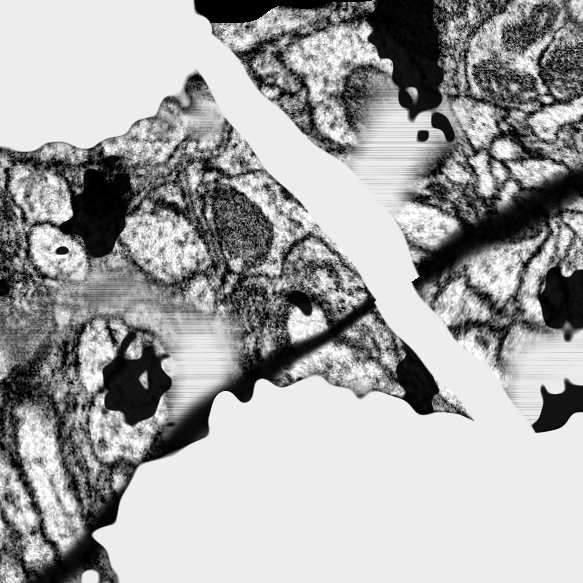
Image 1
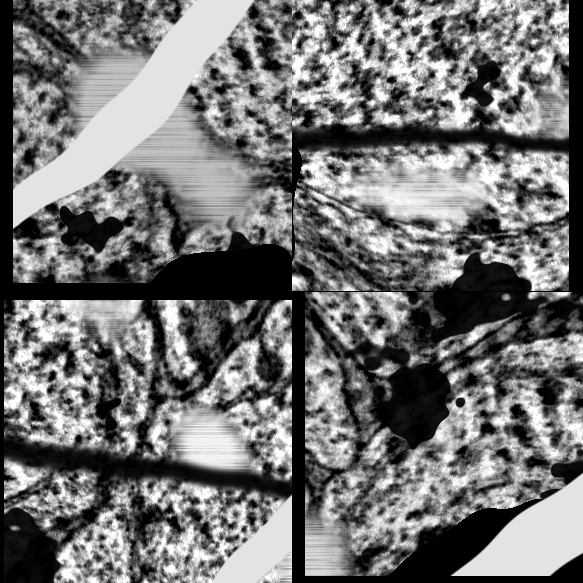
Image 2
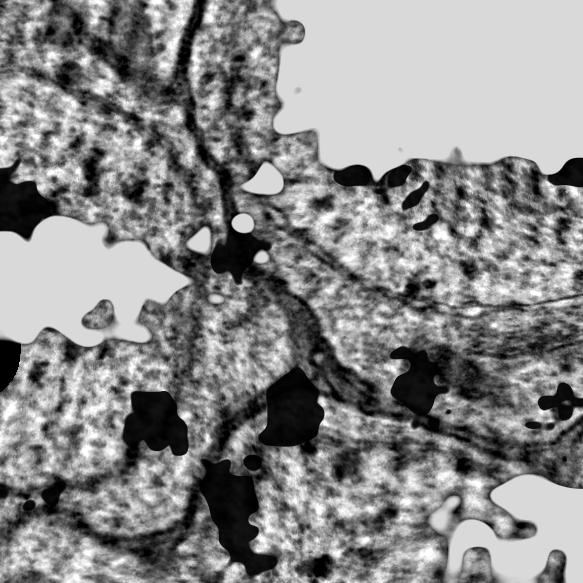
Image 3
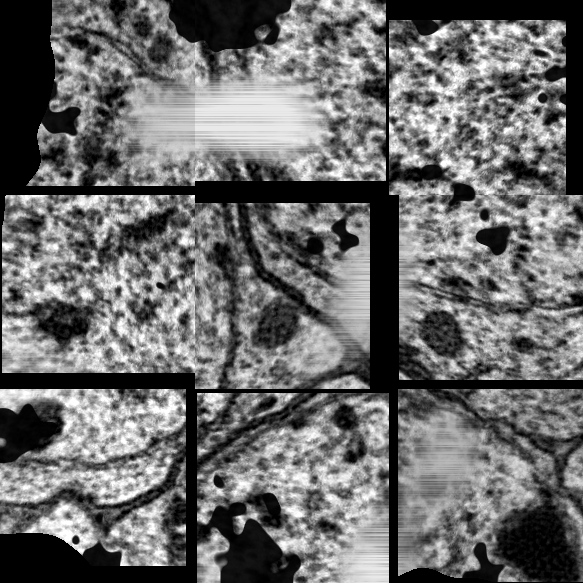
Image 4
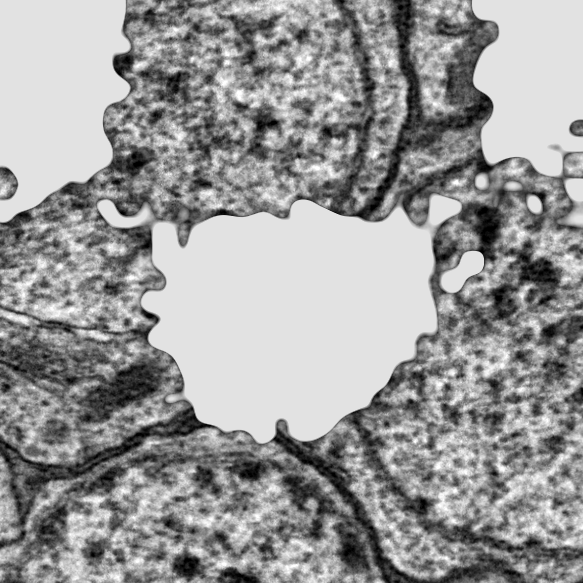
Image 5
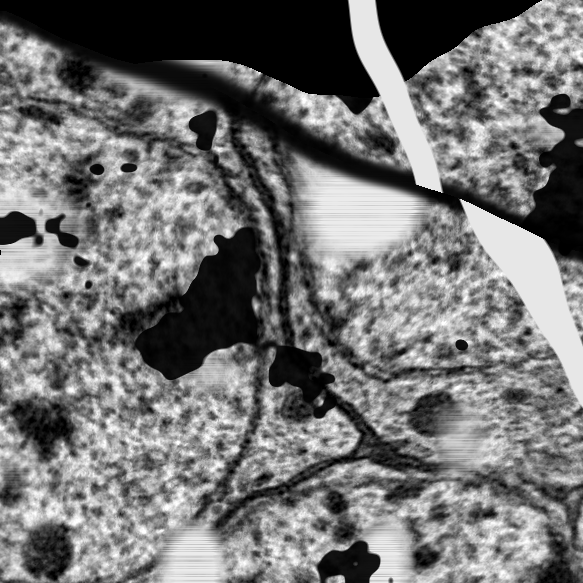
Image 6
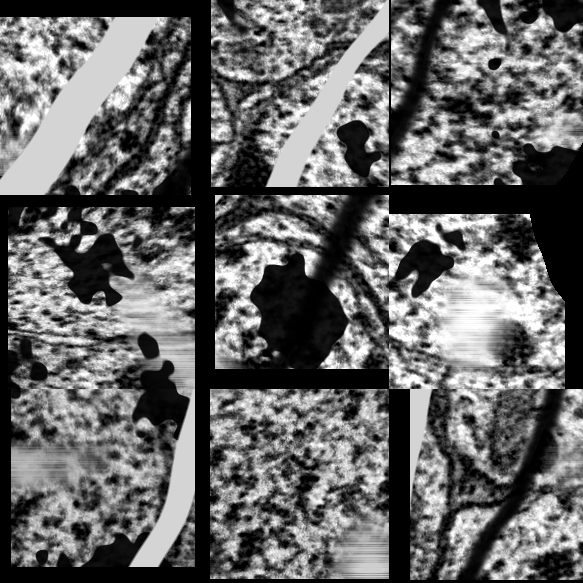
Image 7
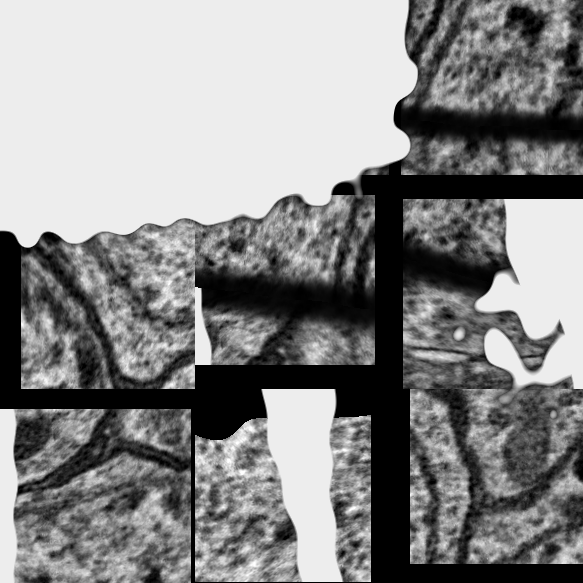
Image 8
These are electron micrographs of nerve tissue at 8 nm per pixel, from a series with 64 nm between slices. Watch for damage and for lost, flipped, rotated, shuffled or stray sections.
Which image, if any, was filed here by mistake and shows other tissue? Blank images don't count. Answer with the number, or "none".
1

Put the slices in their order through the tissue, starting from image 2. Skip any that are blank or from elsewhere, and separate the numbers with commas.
2, 3, 5, 8, 7, 6, 4

